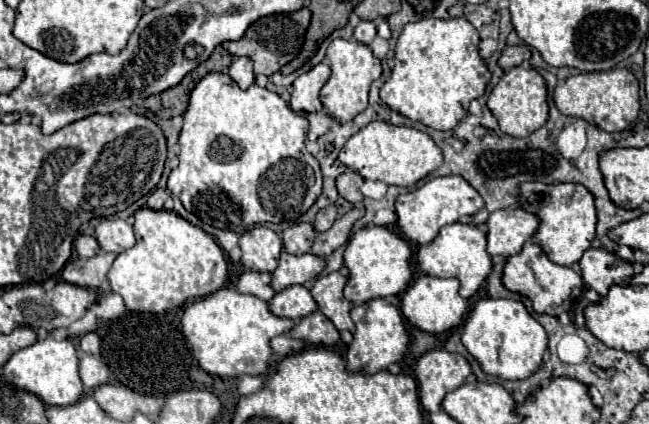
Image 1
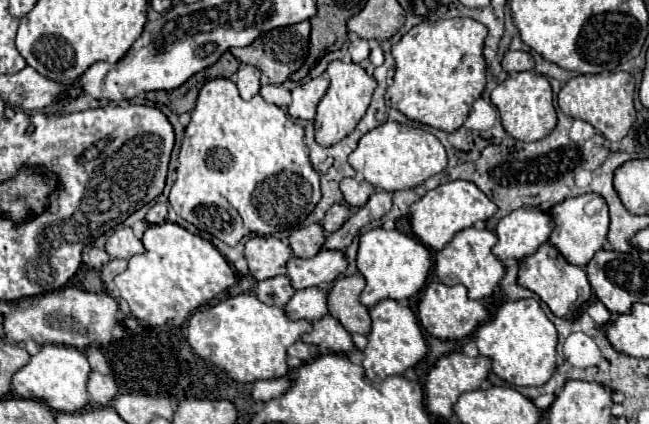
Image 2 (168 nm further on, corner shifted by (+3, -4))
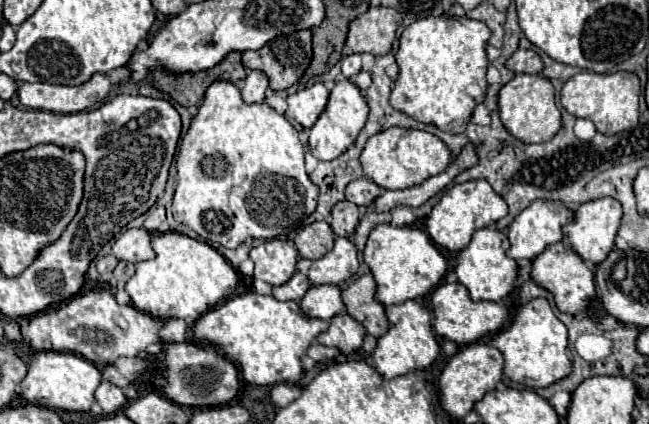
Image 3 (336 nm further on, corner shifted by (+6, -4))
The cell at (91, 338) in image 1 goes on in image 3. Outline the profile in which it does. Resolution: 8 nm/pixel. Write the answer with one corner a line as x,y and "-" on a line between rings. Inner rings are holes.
112,364
102,366
102,368
100,368
100,372
102,372
102,378
104,378
104,380
108,380
108,382
112,382
112,384
120,386
120,388
128,388
128,386
130,386
130,382
128,382
128,380
118,372
118,368
116,368
116,366
112,366

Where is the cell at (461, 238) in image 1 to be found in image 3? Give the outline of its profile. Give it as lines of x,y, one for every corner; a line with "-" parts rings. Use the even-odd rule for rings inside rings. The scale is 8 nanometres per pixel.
480,228
472,234
470,244
456,254
454,272
458,276
458,282
468,288
470,298
474,302
478,302
478,300
500,302
502,298
506,298
512,292
512,288
516,284
516,276
518,276
518,266
512,258
506,256
508,246
510,246
508,238
500,230

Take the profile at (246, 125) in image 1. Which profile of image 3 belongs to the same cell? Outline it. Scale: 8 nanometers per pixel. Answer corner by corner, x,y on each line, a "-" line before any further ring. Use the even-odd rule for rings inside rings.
226,80
208,86
198,114
192,118
190,130
182,138
176,158
178,182
172,200
172,214
176,222
192,228
200,238
236,248
246,238
270,240
288,236
302,228
304,220
314,212
318,200
318,186
304,170
304,152
298,130
266,102
246,104
240,90

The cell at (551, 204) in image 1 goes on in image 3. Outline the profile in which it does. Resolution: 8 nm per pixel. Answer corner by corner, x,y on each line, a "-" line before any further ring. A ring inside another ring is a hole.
598,198
580,204
574,210
574,220
562,226
564,232
564,242
586,262
598,264
602,262
608,252
614,248
614,236
620,226
620,216
622,216
622,206
614,198

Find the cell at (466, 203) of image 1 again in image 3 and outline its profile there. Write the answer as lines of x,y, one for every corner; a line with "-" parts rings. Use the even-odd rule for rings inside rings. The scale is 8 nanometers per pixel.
470,180
464,184
452,184
450,188
446,188
438,204
434,204
432,212
426,216
424,226
428,236
434,240
434,244
438,244
444,250
458,252
470,242
470,236
474,234
474,230
484,228
504,218
506,214
508,214
506,202
498,194
494,194
492,186
486,180

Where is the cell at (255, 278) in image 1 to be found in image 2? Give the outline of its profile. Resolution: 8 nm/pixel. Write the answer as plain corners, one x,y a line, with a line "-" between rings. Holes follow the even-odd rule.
275,276
275,278
259,282
255,292
257,292
257,298
265,304
285,306
291,300
291,296
295,294
295,288
291,286
287,276

